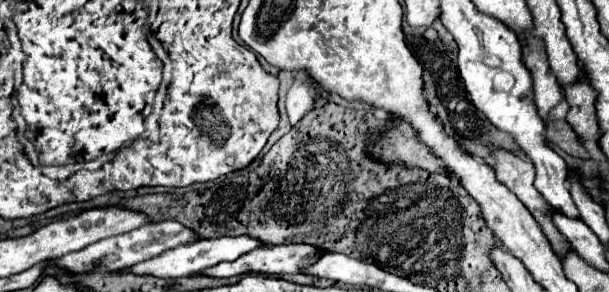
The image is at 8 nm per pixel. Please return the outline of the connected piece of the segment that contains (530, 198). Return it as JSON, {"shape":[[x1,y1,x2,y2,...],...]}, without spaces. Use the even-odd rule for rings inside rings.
{"shape":[[496,149,492,153,492,169,496,173,496,179,502,185,506,185,534,215,534,219,542,227,544,235,548,237,554,253,560,257,570,253,572,245,554,227,552,219,550,219,550,211,554,211,554,207,550,207,550,203,546,203,542,199,542,195,538,195,538,189,534,187,534,165,514,153]]}

